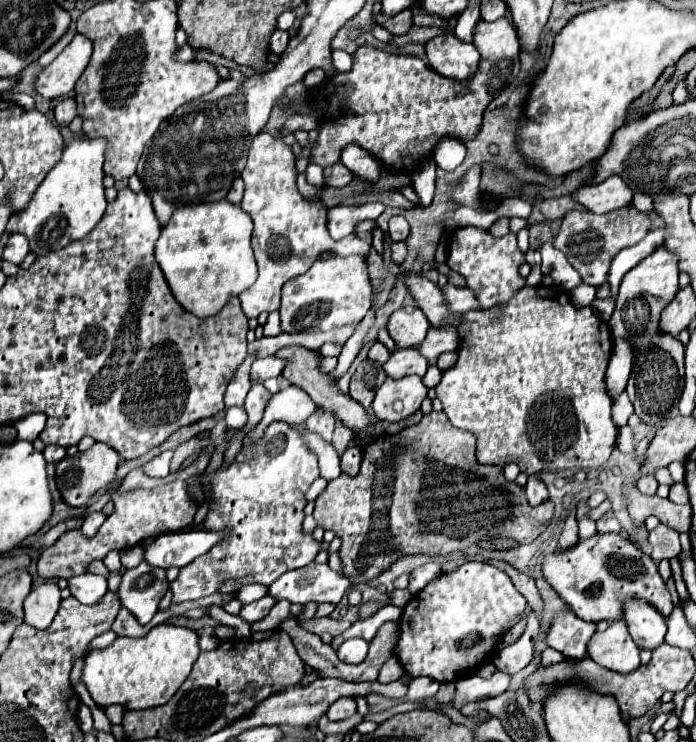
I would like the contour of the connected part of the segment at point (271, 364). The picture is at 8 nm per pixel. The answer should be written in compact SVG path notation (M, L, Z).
M278 357L256 359L250 369L250 379L252 383L264 383L268 377L278 377L282 369L284 369L284 361L280 361Z

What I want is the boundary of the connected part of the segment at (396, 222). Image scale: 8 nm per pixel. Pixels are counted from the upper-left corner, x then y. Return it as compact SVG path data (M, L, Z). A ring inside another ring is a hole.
M394 215L388 223L388 233L392 237L392 241L402 241L408 237L410 233L410 227L408 227L408 221L402 217L402 215Z

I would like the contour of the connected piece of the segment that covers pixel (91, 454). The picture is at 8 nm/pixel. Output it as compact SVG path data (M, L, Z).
M96 443L88 451L76 453L74 457L64 457L64 461L60 461L56 465L56 483L58 483L58 489L64 497L64 501L72 507L84 507L96 491L100 491L102 487L108 487L110 483L114 483L120 459L122 459L120 453L116 453L106 443Z

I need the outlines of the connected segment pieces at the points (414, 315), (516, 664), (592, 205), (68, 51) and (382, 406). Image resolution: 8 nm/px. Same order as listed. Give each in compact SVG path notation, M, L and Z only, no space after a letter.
M400 307L388 319L388 333L396 341L396 347L416 347L424 341L430 323L422 309Z
M532 613L524 633L514 643L502 647L500 653L496 653L494 665L508 675L518 673L520 669L524 669L534 659L538 637L540 637L540 623L538 623L536 615Z
M612 175L602 183L586 185L574 191L574 199L594 213L606 213L624 207L632 201L632 195L634 191L618 175Z
M76 33L64 51L48 67L42 69L36 81L36 91L46 99L68 95L86 69L90 55L92 41L82 33Z
M406 375L400 379L388 377L376 391L372 411L382 421L400 421L420 409L428 389L418 375Z

